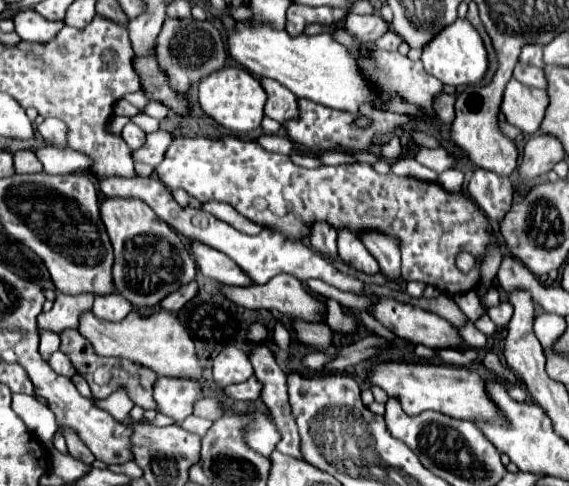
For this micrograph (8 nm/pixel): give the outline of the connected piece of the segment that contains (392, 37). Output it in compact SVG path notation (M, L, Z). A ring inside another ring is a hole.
M388 30L388 34L384 34L384 38L378 38L376 40L376 46L380 50L388 50L388 52L394 52L398 46L400 46L402 38L394 32L394 30Z

